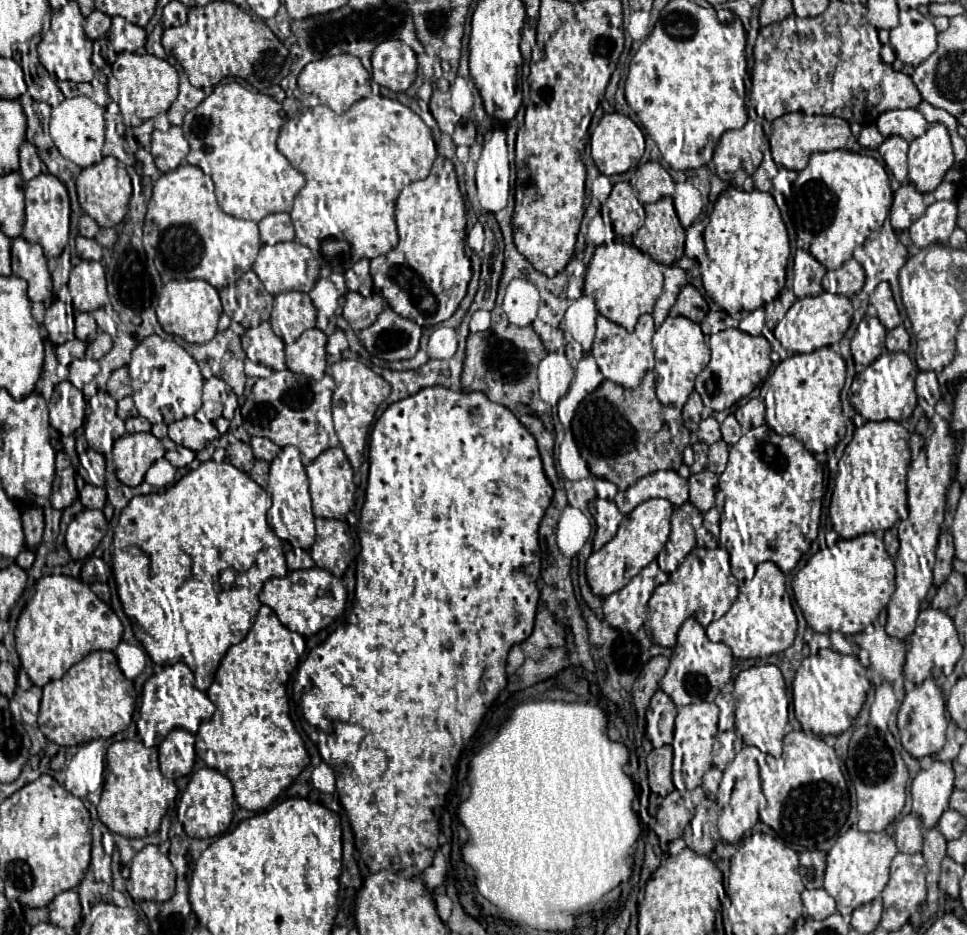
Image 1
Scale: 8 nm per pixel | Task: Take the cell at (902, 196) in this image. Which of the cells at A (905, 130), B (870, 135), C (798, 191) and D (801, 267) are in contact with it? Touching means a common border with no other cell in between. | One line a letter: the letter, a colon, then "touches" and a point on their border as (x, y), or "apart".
A: apart
B: apart
C: touches (891, 204)
D: apart

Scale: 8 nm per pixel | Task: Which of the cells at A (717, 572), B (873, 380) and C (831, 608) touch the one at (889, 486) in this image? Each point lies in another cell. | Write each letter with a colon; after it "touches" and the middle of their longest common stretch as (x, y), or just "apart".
A: apart
B: touches (886, 419)
C: touches (860, 535)

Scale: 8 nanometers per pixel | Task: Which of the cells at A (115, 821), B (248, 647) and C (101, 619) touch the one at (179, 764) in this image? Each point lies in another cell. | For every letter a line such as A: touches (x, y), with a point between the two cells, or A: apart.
A: touches (159, 767)
B: touches (194, 747)
C: apart

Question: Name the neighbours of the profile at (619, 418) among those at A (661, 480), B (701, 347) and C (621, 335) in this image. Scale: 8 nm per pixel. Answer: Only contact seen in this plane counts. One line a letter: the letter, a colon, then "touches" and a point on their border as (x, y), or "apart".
A: touches (646, 475)
B: touches (657, 397)
C: touches (628, 387)

